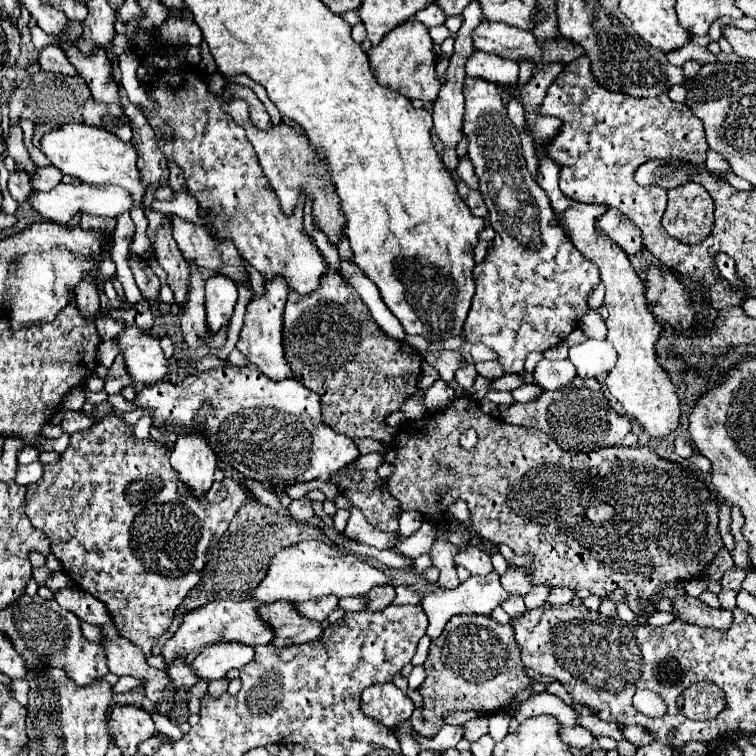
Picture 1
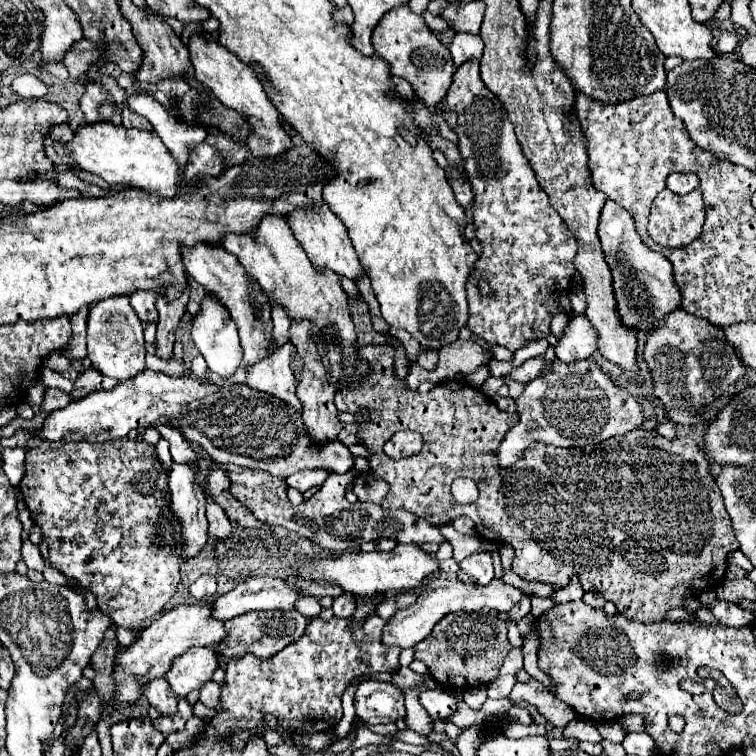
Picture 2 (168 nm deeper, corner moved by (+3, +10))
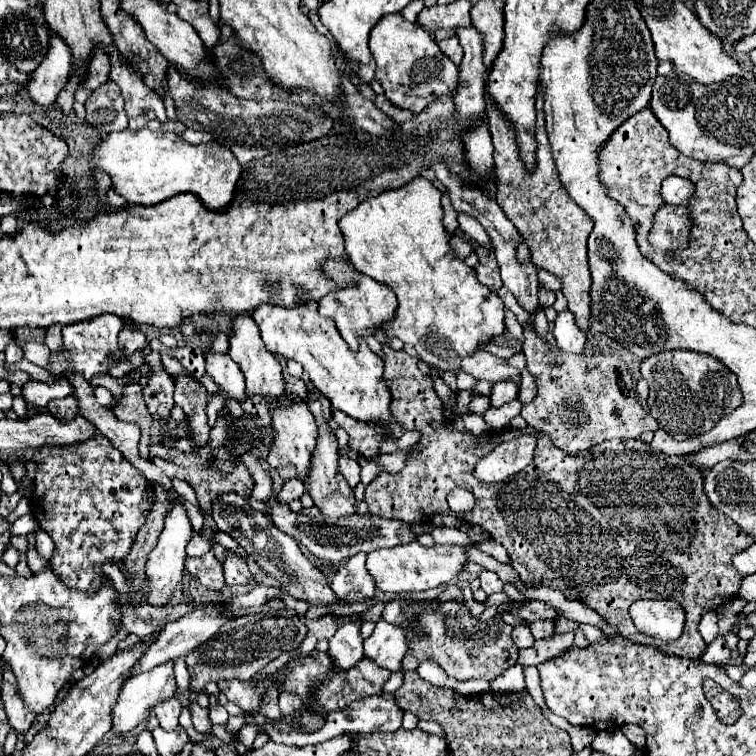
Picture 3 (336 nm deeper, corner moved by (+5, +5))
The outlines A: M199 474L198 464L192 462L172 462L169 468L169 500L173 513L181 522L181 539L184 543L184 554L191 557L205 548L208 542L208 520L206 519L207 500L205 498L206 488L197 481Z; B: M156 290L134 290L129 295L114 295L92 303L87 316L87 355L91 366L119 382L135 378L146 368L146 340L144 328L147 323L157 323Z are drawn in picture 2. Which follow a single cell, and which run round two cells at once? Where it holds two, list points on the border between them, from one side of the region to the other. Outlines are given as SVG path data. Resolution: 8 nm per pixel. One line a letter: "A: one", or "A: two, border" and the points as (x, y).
A: one
B: two, border (129, 295), (129, 304), (144, 325)

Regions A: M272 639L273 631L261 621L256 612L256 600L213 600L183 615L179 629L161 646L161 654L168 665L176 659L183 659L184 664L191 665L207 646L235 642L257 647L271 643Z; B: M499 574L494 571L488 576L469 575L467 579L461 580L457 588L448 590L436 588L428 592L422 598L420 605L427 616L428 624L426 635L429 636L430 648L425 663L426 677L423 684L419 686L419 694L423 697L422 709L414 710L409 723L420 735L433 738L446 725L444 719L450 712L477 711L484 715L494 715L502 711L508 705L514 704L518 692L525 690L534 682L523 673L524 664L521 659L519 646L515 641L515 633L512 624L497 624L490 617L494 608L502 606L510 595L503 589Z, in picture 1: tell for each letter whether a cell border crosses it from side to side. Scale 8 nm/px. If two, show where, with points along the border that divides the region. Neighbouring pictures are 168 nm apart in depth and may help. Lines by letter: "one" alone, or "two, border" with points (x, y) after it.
A: one
B: two, border (489, 616), (473, 613), (454, 615), (446, 623), (441, 634), (431, 640)

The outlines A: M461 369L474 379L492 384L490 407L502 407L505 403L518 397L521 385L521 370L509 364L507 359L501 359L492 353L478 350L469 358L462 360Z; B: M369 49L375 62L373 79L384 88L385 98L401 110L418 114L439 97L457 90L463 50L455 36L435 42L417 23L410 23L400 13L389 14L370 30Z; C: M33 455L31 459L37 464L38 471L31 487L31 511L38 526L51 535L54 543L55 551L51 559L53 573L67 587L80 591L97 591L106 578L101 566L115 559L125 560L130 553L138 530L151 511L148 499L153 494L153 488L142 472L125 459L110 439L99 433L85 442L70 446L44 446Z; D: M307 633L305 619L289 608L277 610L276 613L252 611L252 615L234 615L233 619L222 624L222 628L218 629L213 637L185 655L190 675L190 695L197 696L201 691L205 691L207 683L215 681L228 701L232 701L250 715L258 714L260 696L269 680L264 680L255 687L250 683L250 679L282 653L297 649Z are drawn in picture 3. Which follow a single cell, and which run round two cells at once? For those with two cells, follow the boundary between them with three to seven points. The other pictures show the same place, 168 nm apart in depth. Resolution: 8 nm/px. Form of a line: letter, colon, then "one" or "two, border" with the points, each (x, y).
A: two, border (492, 384), (498, 381), (512, 381), (518, 386)
B: two, border (437, 42), (436, 45), (455, 64), (459, 65)
C: one
D: two, border (249, 680), (233, 678), (220, 680), (217, 683)

